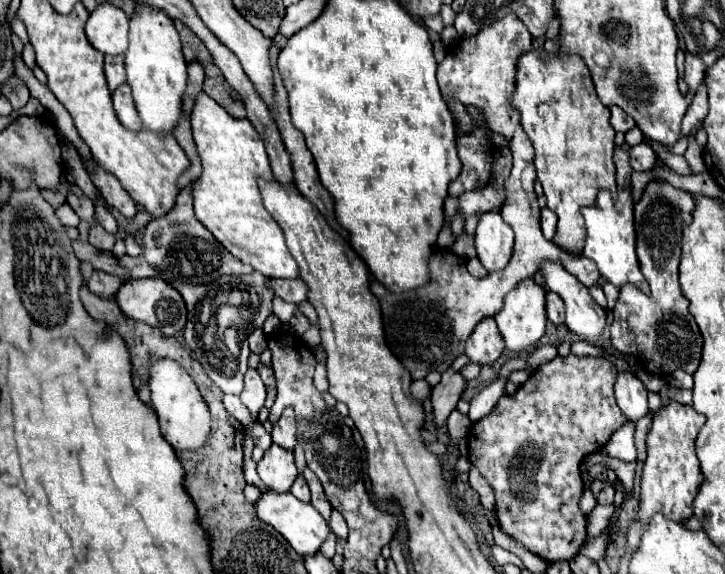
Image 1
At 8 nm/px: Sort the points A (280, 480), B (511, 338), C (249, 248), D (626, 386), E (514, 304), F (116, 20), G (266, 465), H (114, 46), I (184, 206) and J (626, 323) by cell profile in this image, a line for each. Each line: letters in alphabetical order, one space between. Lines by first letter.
A G
B E
C
D
F H
I
J

